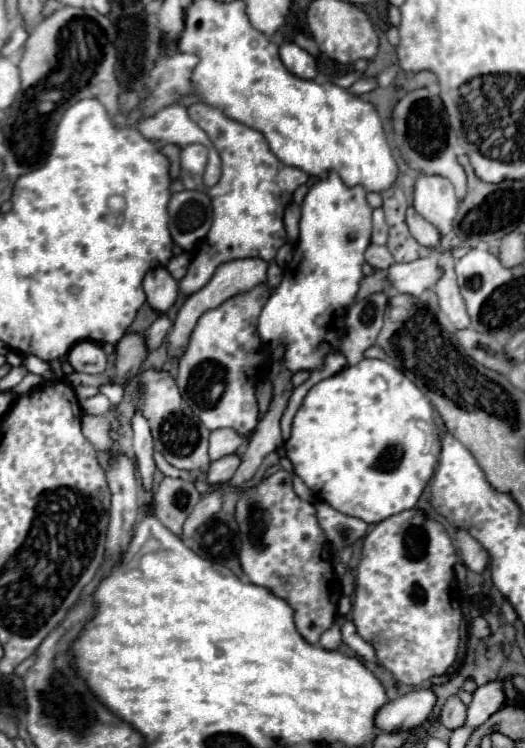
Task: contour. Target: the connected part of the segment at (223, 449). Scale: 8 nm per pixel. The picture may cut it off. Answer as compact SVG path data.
M217 429L209 437L209 459L217 461L221 457L233 455L239 449L241 443L243 443L243 437L239 437L235 431L231 431L231 429Z

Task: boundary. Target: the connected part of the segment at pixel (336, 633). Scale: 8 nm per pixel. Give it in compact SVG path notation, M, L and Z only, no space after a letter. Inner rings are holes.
M337 615L333 625L319 639L319 645L323 649L337 649L339 647L339 643L341 643L341 625L343 625L343 617Z

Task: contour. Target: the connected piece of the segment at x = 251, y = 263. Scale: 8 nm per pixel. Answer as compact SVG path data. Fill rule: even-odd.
M235 259L235 261L227 261L223 265L219 265L219 269L215 271L213 279L197 293L193 293L185 305L179 309L177 313L177 319L173 323L173 329L169 331L167 335L167 357L173 359L173 357L183 357L187 345L189 345L189 339L191 339L191 333L197 325L197 319L209 311L209 309L215 309L219 305L223 305L227 299L239 295L239 293L245 293L257 285L261 285L265 281L265 273L267 273L267 267L269 263L263 261L263 259Z

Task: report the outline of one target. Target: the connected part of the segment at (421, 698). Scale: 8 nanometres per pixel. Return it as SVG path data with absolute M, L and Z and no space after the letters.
M415 689L379 709L375 723L379 731L409 731L421 725L437 703L437 695L431 689Z

